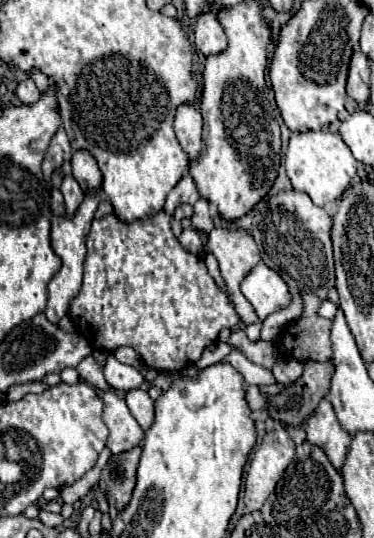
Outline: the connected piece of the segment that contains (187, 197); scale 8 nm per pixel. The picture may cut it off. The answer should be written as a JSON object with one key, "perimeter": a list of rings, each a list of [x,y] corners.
{"perimeter":[[[185,175],[185,177],[173,187],[173,191],[167,195],[167,201],[165,201],[165,205],[163,205],[163,211],[165,211],[167,215],[171,215],[171,213],[175,211],[175,207],[179,207],[179,205],[183,205],[183,203],[193,205],[197,199],[199,199],[199,193],[197,193],[195,181],[193,181],[189,175]]]}

